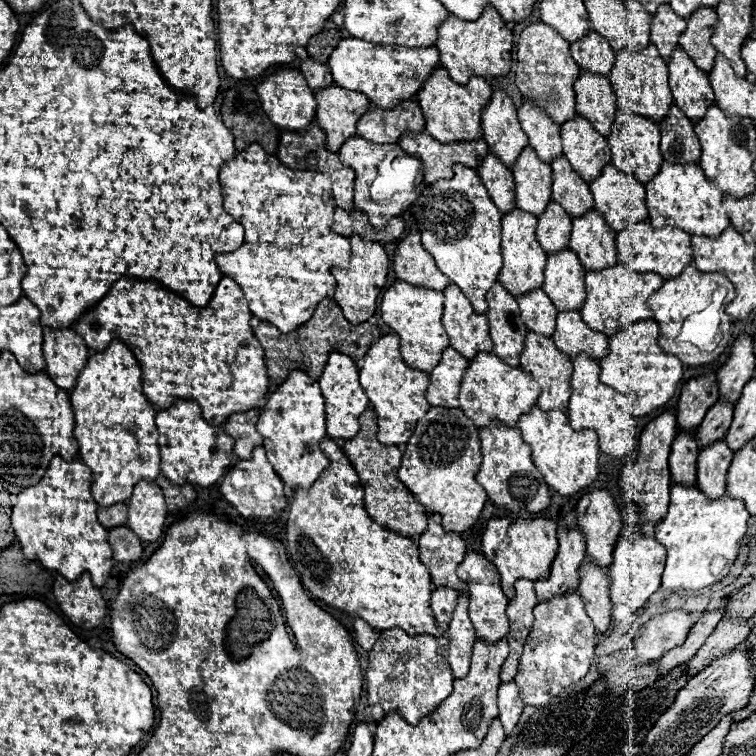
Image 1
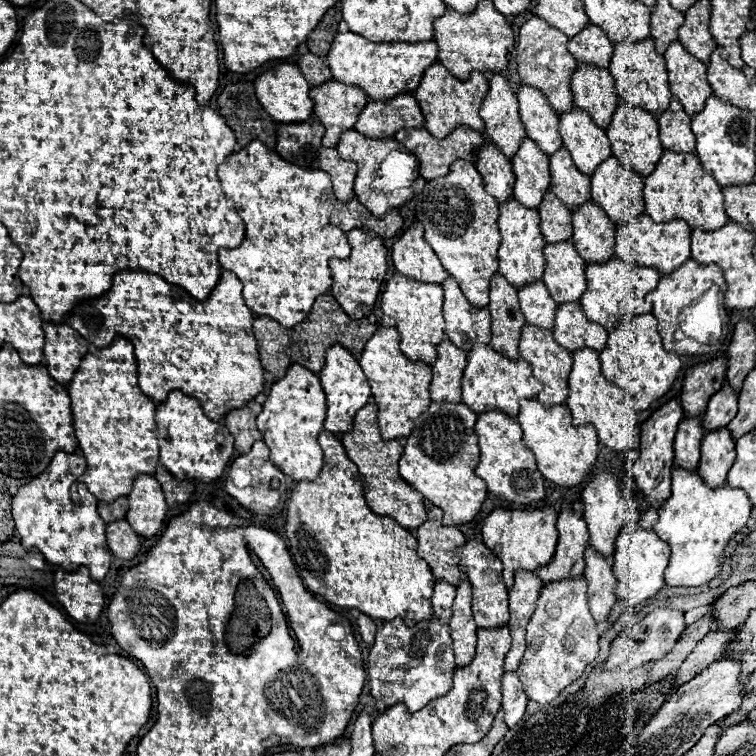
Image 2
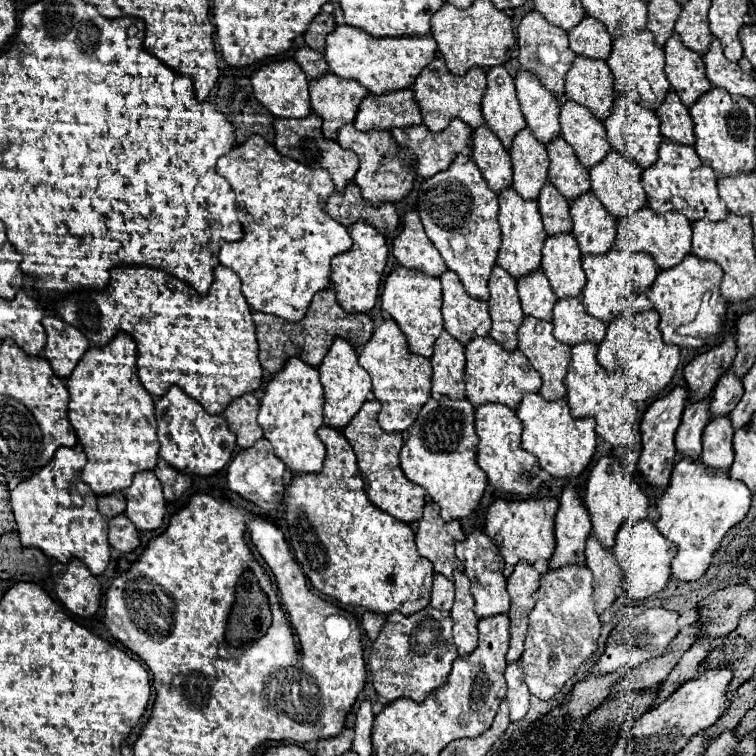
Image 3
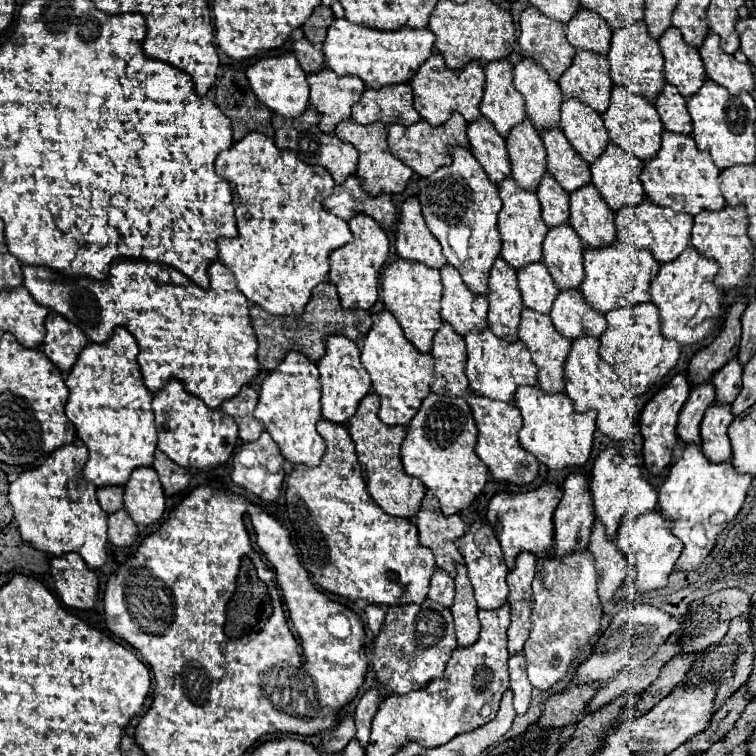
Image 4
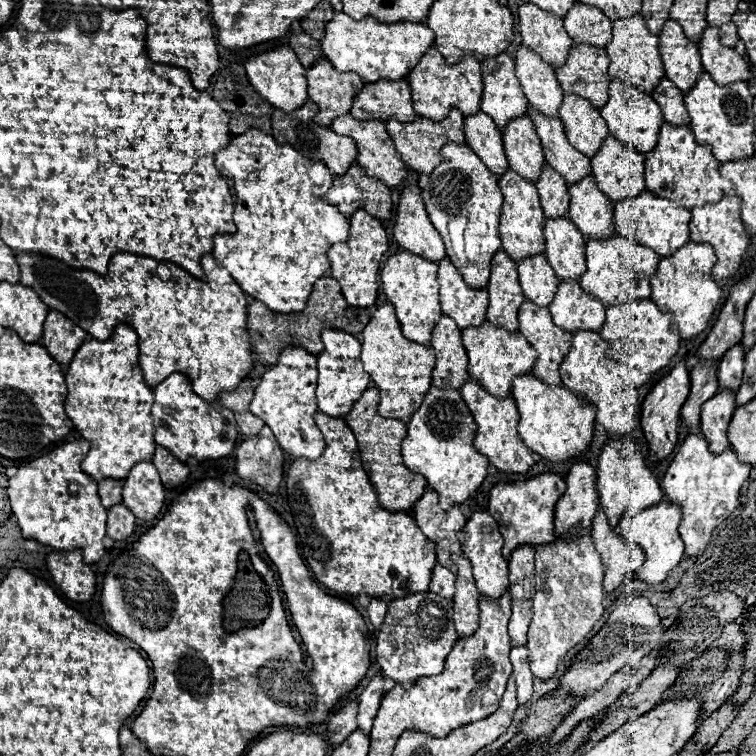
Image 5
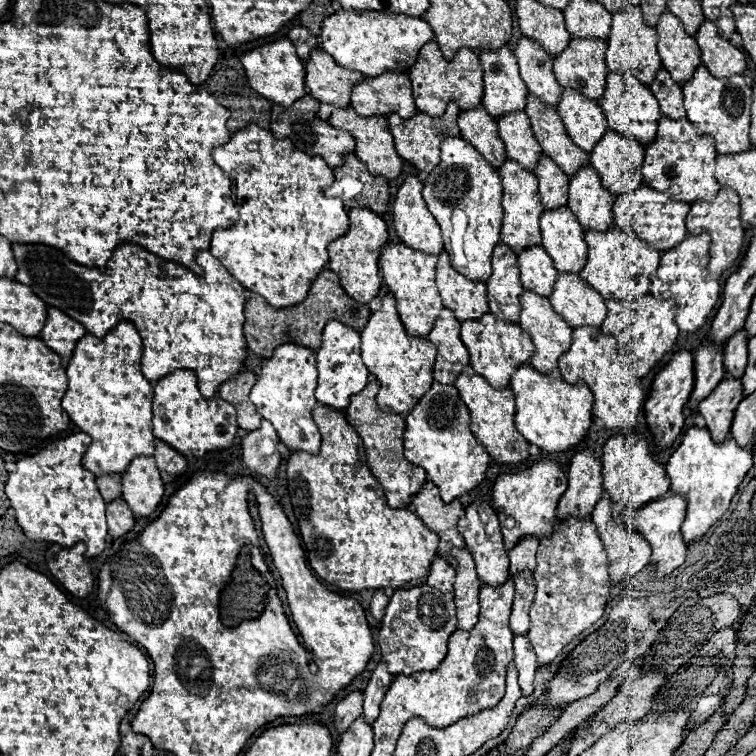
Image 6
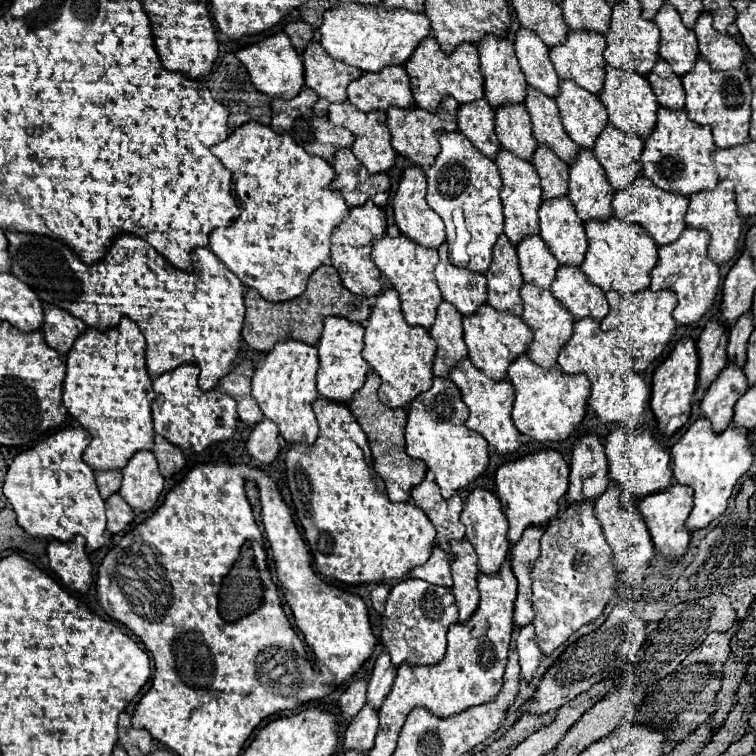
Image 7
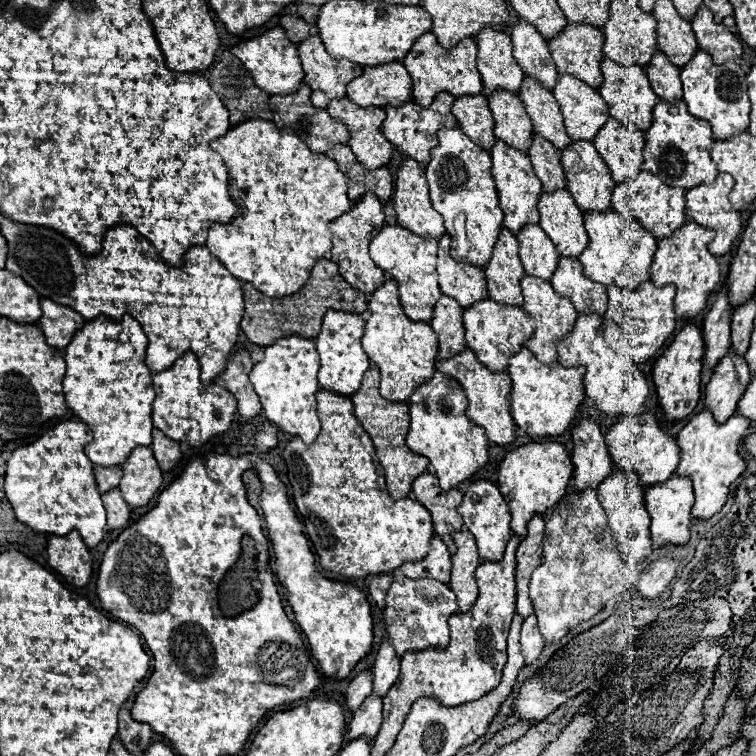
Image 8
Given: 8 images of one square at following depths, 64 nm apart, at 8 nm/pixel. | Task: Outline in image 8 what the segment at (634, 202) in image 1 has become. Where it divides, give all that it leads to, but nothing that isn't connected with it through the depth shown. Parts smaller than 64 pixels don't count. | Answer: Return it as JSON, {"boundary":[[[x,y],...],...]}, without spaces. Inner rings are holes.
{"boundary":[[[608,120],[594,138],[594,146],[612,172],[614,184],[622,184],[642,166],[644,132],[634,124],[622,126],[618,120]]]}

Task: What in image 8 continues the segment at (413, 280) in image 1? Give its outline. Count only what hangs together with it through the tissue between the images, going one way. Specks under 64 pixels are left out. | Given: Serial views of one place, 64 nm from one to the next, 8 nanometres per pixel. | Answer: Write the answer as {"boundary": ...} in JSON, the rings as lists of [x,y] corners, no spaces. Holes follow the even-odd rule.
{"boundary":[[[406,158],[402,162],[392,202],[396,220],[402,224],[402,228],[410,228],[410,232],[416,236],[434,240],[444,236],[444,220],[430,204],[426,174],[416,160]]]}

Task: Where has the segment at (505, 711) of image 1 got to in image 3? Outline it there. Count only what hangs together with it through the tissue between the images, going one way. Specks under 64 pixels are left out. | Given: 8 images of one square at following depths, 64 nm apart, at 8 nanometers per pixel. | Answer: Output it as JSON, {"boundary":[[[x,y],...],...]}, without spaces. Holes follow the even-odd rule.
{"boundary":[[[520,662],[510,664],[504,672],[506,678],[506,700],[510,706],[510,722],[516,722],[526,716],[530,706],[530,692],[526,690],[526,684],[522,680],[522,666]]]}

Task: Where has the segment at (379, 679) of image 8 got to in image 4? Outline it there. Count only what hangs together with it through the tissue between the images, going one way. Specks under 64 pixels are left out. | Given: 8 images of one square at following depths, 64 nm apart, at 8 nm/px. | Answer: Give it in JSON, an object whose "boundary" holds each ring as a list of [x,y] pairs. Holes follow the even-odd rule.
{"boundary":[[[372,688],[368,690],[358,706],[356,706],[356,712],[354,712],[354,722],[356,722],[356,728],[358,728],[358,734],[356,734],[356,740],[360,742],[362,748],[368,746],[368,740],[370,740],[370,724],[372,724],[372,718],[378,710],[378,702],[380,702],[380,690],[378,688]]]}

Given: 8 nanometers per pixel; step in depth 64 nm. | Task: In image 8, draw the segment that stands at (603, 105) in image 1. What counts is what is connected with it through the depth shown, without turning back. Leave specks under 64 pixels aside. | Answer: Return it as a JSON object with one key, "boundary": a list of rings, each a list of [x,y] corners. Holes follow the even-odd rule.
{"boundary":[[[568,24],[562,36],[550,40],[550,54],[558,72],[570,74],[590,88],[602,84],[602,48],[602,30],[586,24]]]}

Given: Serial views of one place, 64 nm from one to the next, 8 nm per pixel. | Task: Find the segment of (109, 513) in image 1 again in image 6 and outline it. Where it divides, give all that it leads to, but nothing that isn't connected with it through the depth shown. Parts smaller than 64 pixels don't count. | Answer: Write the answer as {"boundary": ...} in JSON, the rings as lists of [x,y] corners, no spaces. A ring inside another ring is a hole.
{"boundary":[[[120,474],[100,476],[100,478],[96,478],[96,484],[98,484],[98,490],[100,490],[106,504],[120,498],[120,490],[122,490],[122,476]]]}

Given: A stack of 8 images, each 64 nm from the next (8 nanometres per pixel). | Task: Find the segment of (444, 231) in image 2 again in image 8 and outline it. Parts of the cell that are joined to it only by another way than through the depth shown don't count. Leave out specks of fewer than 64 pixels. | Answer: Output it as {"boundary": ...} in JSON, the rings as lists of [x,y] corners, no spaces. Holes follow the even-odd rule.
{"boundary":[[[444,128],[438,132],[438,146],[426,166],[430,186],[430,202],[444,216],[446,232],[452,238],[452,256],[464,264],[484,268],[492,256],[492,248],[502,230],[504,212],[498,206],[496,182],[492,176],[492,158],[476,146],[460,128]]]}

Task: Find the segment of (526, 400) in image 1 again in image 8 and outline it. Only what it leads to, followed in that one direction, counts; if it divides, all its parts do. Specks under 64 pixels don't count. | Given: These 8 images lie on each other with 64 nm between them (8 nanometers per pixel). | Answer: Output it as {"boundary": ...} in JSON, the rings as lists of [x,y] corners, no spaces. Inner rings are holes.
{"boundary":[[[480,300],[464,310],[464,328],[466,344],[476,354],[476,360],[490,368],[490,372],[504,372],[508,368],[508,358],[514,352],[520,352],[524,342],[532,336],[534,320],[522,308],[502,306],[492,300]]]}

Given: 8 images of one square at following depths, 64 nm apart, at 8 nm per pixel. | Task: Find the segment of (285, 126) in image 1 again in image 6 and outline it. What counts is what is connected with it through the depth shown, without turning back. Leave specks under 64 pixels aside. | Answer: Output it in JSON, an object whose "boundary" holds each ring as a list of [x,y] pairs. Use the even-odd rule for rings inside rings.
{"boundary":[[[282,38],[274,44],[266,44],[266,46],[252,50],[252,52],[246,52],[244,56],[240,56],[240,62],[246,68],[246,76],[250,80],[250,86],[258,94],[262,94],[266,100],[288,108],[296,100],[300,100],[302,96],[306,96],[306,84],[304,84],[306,70],[304,70],[302,60],[296,56],[296,50],[290,40]]]}

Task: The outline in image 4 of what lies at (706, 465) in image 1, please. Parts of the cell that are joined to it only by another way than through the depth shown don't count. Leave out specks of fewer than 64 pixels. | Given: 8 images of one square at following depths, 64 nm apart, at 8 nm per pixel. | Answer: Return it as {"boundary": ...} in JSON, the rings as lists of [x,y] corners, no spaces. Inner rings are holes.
{"boundary":[[[712,404],[702,420],[702,452],[708,460],[714,460],[714,464],[722,464],[722,460],[732,458],[730,450],[730,438],[728,428],[732,424],[734,416],[730,406],[718,406]]]}

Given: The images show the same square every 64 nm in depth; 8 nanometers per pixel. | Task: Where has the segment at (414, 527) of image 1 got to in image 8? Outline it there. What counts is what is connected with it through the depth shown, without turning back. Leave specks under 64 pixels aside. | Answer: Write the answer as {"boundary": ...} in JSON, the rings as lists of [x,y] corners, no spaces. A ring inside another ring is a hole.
{"boundary":[[[370,368],[364,374],[364,382],[362,382],[360,390],[356,394],[352,394],[352,404],[354,404],[354,414],[356,414],[358,422],[370,434],[370,440],[372,440],[372,444],[376,448],[378,462],[384,468],[384,478],[386,478],[388,492],[390,492],[390,496],[394,500],[398,500],[398,498],[406,498],[410,494],[412,482],[422,472],[426,472],[428,460],[424,456],[418,456],[418,454],[410,452],[410,448],[406,446],[408,404],[392,404],[392,402],[384,400],[378,394],[378,386],[380,386],[380,372],[378,372],[378,368]]]}

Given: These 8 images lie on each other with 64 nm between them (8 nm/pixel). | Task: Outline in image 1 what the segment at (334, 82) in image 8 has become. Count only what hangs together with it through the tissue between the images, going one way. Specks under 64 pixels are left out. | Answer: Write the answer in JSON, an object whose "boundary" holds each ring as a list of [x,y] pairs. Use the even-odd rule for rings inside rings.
{"boundary":[[[338,86],[316,92],[316,100],[316,124],[328,136],[326,148],[336,154],[346,140],[356,136],[356,122],[370,110],[370,100],[360,92]]]}

